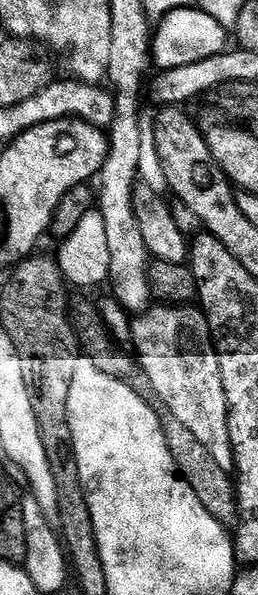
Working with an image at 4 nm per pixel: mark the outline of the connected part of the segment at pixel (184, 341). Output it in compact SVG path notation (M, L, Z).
M192 304L160 305L164 306L145 309L141 318L131 319L130 342L136 345L135 357L148 379L151 393L164 401L163 409L182 420L220 467L231 471L234 455L228 427L228 397L207 317L203 309Z

